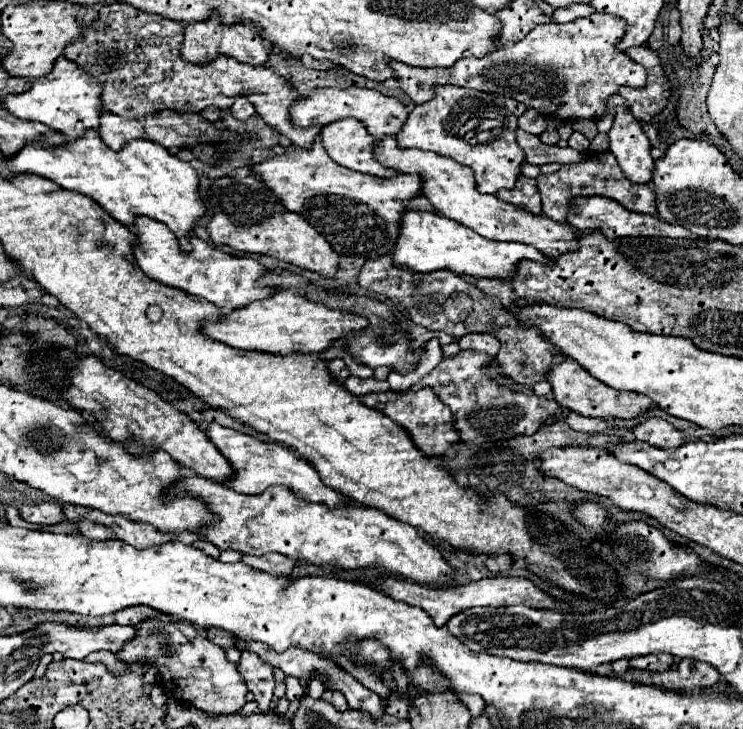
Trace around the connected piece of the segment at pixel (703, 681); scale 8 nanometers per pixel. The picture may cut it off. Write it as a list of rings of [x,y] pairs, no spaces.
[[[682,660],[680,668],[668,670],[662,674],[650,672],[626,672],[628,680],[636,680],[640,684],[654,684],[662,688],[682,688],[682,690],[704,690],[718,682],[720,674],[710,664],[700,664],[698,660]]]

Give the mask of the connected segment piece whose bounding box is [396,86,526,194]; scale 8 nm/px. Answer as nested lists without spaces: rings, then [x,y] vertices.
[[[448,86],[436,88],[436,96],[430,102],[418,104],[410,112],[396,140],[400,148],[432,150],[470,166],[476,174],[478,192],[496,194],[502,188],[512,190],[516,186],[516,180],[522,174],[520,166],[526,162],[524,150],[516,142],[516,130],[518,118],[496,96],[470,88]]]

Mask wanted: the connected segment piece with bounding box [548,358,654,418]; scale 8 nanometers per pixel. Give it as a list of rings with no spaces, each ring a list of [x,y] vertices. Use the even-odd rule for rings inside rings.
[[[566,358],[564,364],[560,364],[560,368],[552,368],[552,372],[548,372],[548,382],[552,384],[552,394],[558,400],[558,404],[562,408],[566,408],[566,410],[572,410],[572,412],[580,414],[580,416],[592,416],[592,418],[638,418],[640,414],[648,412],[654,406],[654,402],[648,396],[644,396],[644,394],[612,390],[610,386],[602,384],[592,374],[588,374],[572,358]]]

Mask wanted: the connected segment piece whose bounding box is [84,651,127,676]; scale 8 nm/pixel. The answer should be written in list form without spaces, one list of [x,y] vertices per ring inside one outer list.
[[[97,651],[88,655],[85,659],[85,662],[95,663],[102,662],[107,668],[114,674],[114,676],[120,676],[124,674],[127,668],[127,664],[121,662],[117,659],[116,655],[108,651]]]

